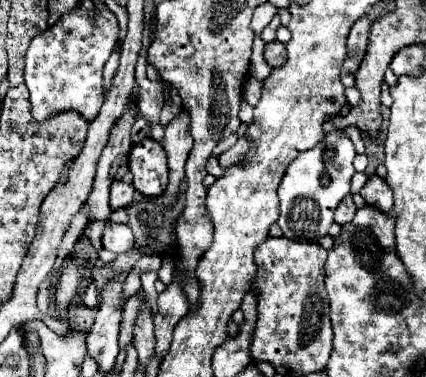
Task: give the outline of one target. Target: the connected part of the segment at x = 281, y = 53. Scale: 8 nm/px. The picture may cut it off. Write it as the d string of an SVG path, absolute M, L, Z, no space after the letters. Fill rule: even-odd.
M271 42L265 46L265 62L271 66L271 68L279 68L287 62L287 50L281 42Z

